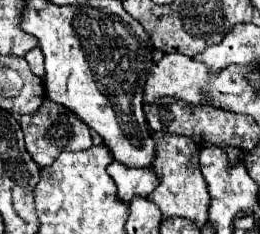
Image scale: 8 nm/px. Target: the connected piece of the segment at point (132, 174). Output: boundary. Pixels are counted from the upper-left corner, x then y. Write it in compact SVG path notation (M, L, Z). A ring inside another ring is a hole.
M117 161L107 167L107 173L117 185L117 197L129 203L133 197L147 197L157 187L157 175L151 169L129 169Z

